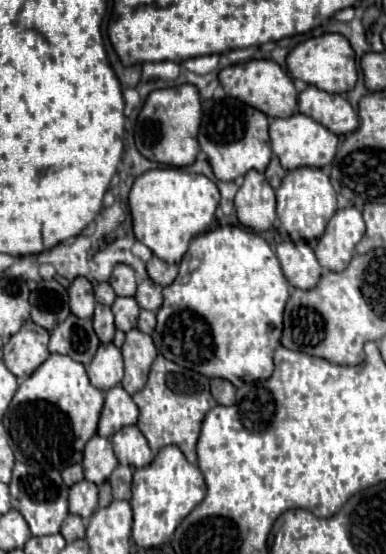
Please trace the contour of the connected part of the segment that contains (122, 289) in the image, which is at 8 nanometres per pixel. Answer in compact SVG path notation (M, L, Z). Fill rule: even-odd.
M118 264L108 282L118 296L134 296L136 292L136 272L128 264Z

